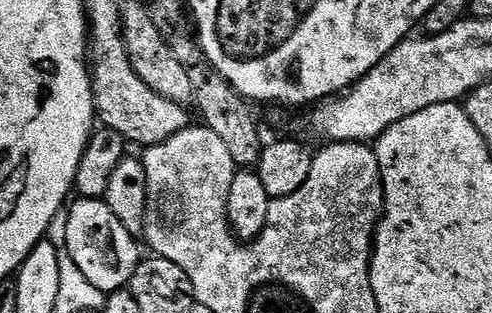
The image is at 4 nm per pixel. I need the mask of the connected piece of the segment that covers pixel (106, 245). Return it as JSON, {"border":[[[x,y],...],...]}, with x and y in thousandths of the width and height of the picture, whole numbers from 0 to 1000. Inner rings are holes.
{"border":[[[161,629],[157,642],[150,661],[140,661],[142,687],[138,671],[134,709],[130,706],[134,789],[146,831],[154,831],[154,856],[163,856],[163,869],[179,882],[187,911],[209,933],[262,917],[264,888],[285,834],[280,786],[272,776],[278,773],[274,751],[264,748],[260,728],[244,716],[244,703],[236,703],[215,642],[169,629]]]}

